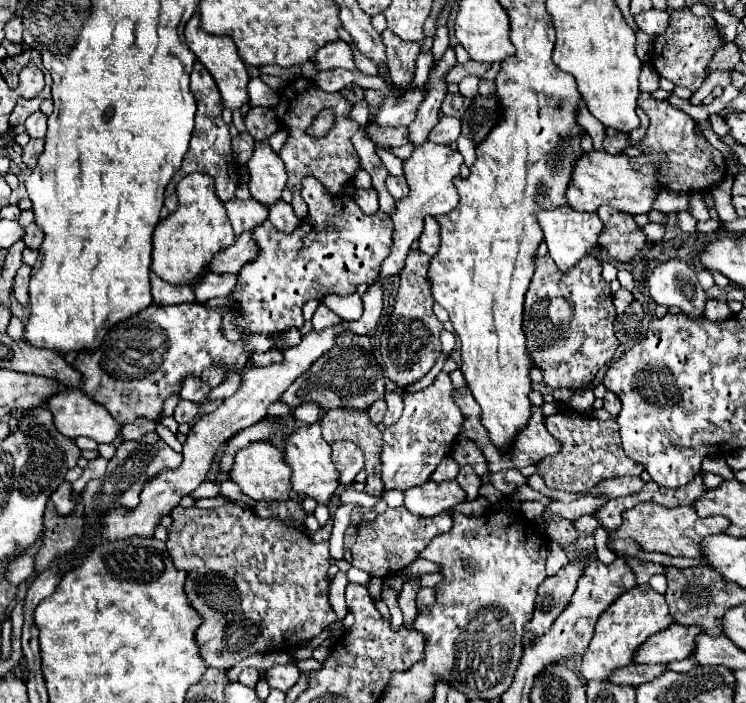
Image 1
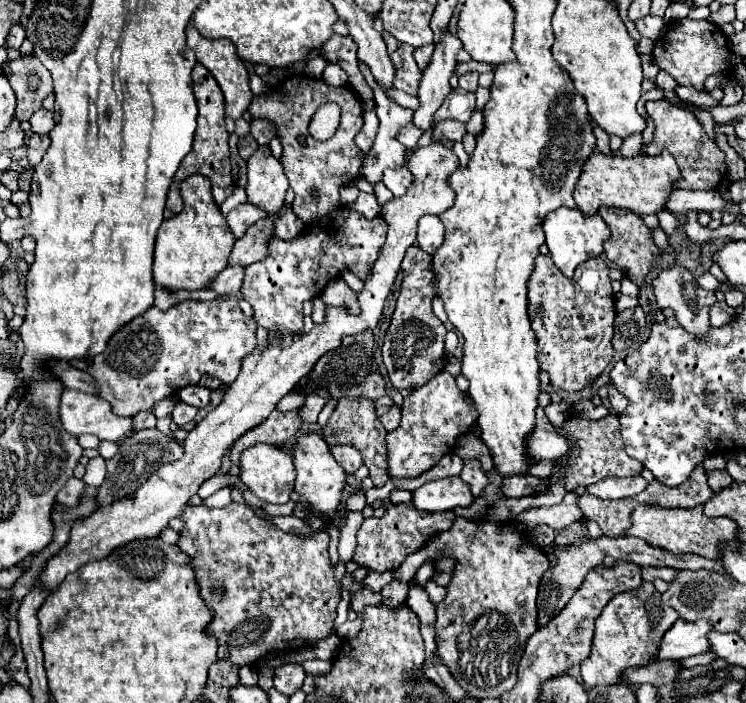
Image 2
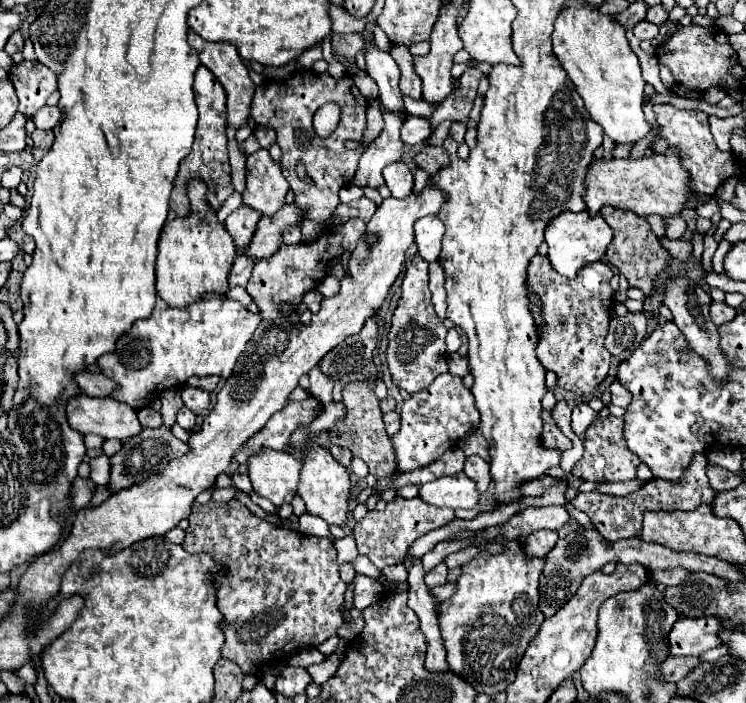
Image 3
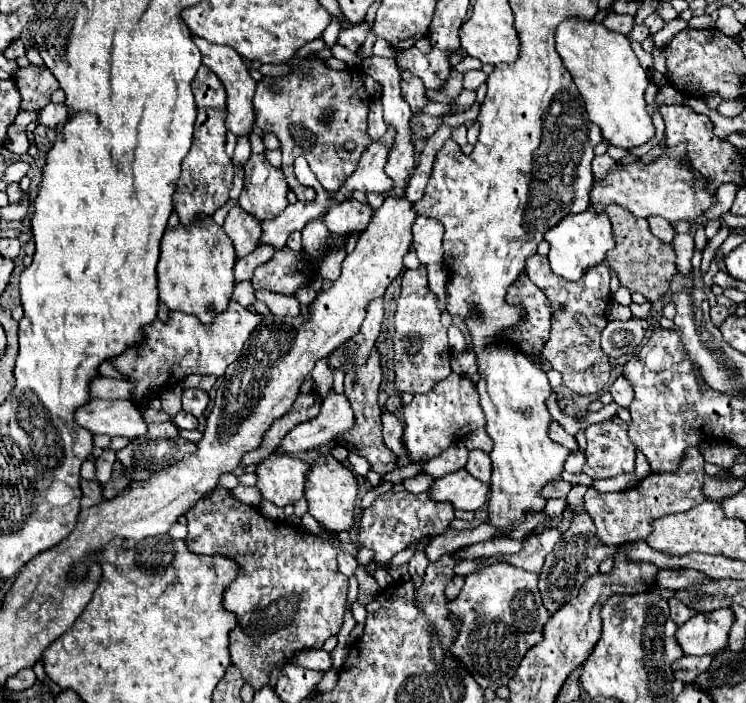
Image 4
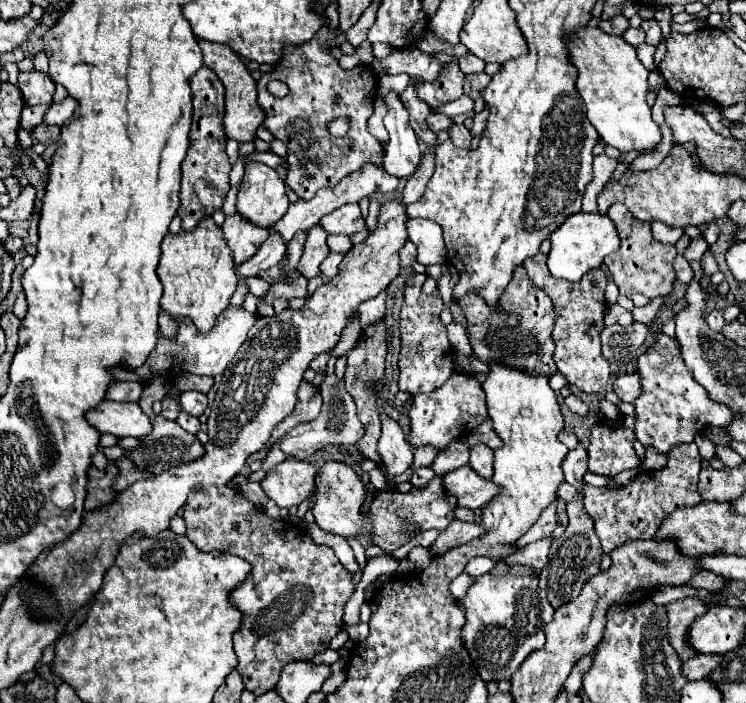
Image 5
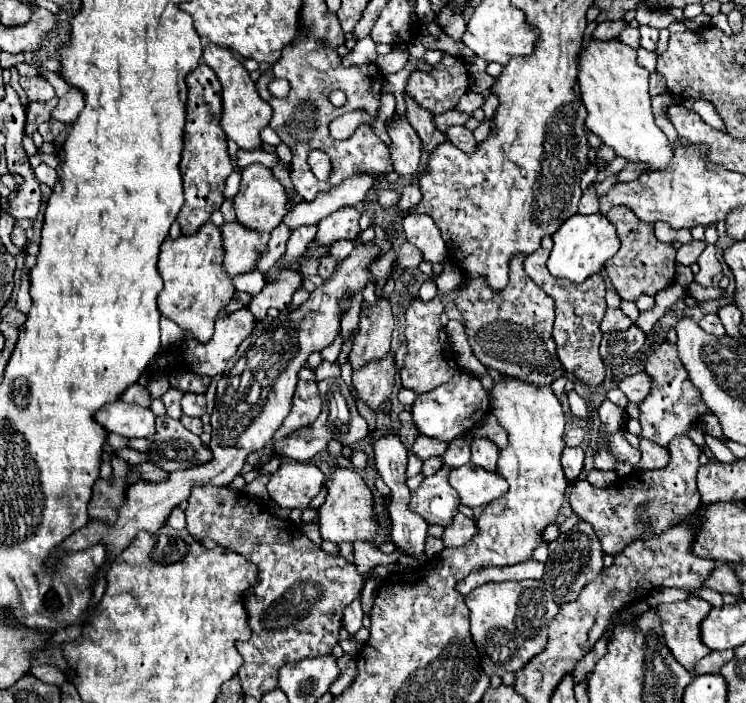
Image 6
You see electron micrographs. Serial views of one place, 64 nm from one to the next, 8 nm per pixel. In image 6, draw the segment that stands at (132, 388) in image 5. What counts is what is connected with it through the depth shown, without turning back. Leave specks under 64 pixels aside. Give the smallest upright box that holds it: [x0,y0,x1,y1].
[122,384,152,406]

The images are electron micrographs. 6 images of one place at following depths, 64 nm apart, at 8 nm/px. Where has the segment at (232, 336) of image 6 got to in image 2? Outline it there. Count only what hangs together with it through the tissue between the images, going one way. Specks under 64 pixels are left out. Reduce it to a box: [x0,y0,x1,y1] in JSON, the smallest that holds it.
[88,300,256,416]

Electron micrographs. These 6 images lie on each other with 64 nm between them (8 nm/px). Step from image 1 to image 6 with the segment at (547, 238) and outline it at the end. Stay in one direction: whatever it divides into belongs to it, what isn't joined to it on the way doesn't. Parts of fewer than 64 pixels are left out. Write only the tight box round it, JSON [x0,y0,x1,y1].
[548,212,620,284]

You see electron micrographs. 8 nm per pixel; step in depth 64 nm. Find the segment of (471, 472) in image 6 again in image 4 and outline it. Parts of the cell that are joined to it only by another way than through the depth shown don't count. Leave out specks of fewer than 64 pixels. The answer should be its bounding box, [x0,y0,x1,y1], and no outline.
[430,468,490,510]

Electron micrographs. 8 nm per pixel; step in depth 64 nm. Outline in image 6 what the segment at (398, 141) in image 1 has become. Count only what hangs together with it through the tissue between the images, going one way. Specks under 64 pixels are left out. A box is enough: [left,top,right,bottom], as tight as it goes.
[434,110,470,132]

